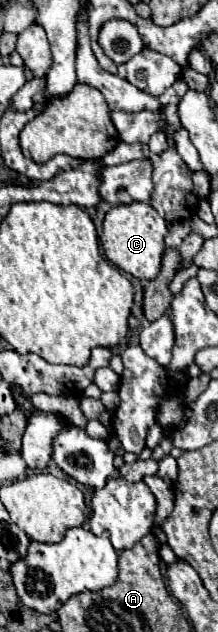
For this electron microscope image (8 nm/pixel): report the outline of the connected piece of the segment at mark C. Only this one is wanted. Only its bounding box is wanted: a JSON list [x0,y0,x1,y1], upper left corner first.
[101,201,167,281]

